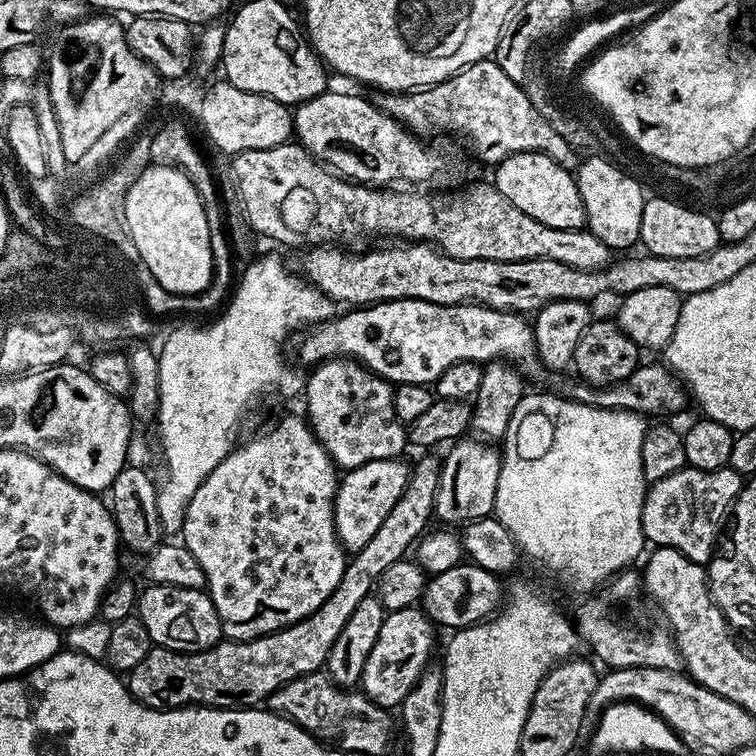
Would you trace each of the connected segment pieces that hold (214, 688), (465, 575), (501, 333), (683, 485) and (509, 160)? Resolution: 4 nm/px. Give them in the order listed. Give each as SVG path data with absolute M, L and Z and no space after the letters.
M424 454L416 464L413 463L409 471L408 482L403 488L402 497L394 504L390 514L382 520L377 533L366 542L362 550L353 553L353 556L345 563L342 574L342 582L334 590L326 602L314 614L302 618L297 624L291 624L289 628L280 628L265 636L256 636L252 640L221 639L220 643L201 652L175 652L169 648L154 646L134 670L127 673L126 683L132 697L146 705L147 708L186 708L189 706L207 706L209 708L255 708L263 705L270 694L274 694L286 682L290 682L299 676L305 676L311 672L321 671L328 663L330 646L334 646L338 634L342 634L342 626L346 626L347 619L354 614L359 602L375 589L383 570L392 566L394 562L403 559L413 544L425 533L429 520L433 519L437 486L440 481L441 461L432 454Z
M461 562L450 566L450 570L442 570L427 577L422 597L424 613L432 619L433 625L441 629L459 630L479 624L489 619L501 607L501 577L490 570L482 570L482 566L471 562Z
M386 300L382 304L374 304L371 306L360 306L355 310L348 310L343 314L337 314L330 320L323 320L321 324L313 324L303 333L304 336L300 340L300 360L304 364L310 364L309 366L317 366L326 360L332 360L336 357L347 357L357 360L359 364L364 365L365 368L369 368L371 372L375 372L377 376L381 376L383 380L391 382L393 385L397 384L426 384L429 386L435 385L436 380L446 370L450 370L452 364L458 362L474 362L481 366L489 362L504 361L512 365L521 377L527 378L529 381L536 380L540 375L546 372L545 366L540 361L540 355L536 352L536 334L531 323L528 324L523 315L518 312L503 312L497 308L486 308L483 304L435 304L434 302L426 302L425 300Z
M687 466L678 469L674 474L666 474L666 478L653 480L647 485L642 506L642 530L644 539L649 545L661 548L673 548L690 558L695 564L707 565L714 555L714 545L721 531L720 523L725 523L730 509L736 503L736 497L744 489L745 477L732 468L718 470L698 470Z
M519 152L510 154L495 165L494 186L522 214L530 214L534 222L555 228L584 228L586 217L576 177L569 169L554 162L545 152Z

